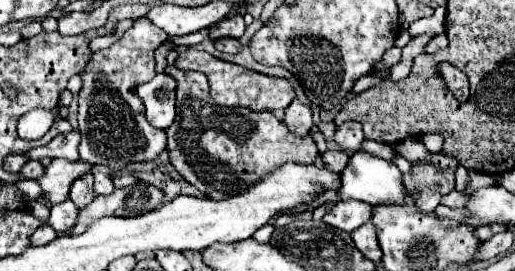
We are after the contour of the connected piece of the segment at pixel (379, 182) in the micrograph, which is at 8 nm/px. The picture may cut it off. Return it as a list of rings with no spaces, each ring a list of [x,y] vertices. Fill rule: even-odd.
[[[356,151],[346,169],[342,171],[342,189],[338,191],[338,199],[356,199],[356,201],[366,201],[370,205],[380,205],[380,203],[402,203],[404,201],[404,183],[402,183],[402,173],[400,169],[386,159],[374,157],[366,151]]]

